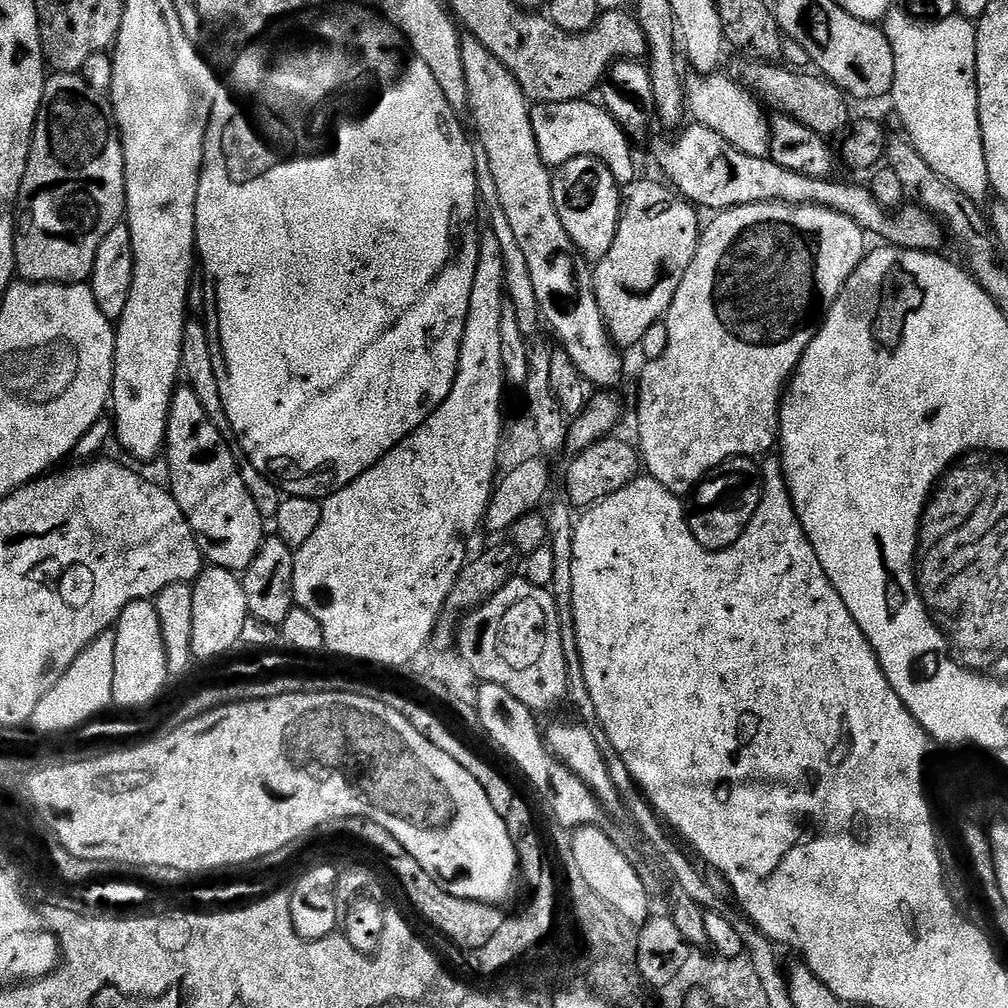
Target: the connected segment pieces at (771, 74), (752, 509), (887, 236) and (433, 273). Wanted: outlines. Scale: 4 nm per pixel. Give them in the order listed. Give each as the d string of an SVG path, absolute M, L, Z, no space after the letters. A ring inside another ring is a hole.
M749 61L745 63L743 83L759 97L776 104L785 115L825 138L849 127L847 95L825 77L810 75L782 64ZM848 124L848 125L847 125Z
M735 456L722 466L718 466L712 475L704 477L690 493L690 507L686 519L690 534L708 552L721 552L738 542L750 526L750 518L758 510L764 493L764 474L761 465L750 456Z
M692 122L689 128L677 138L673 144L660 144L656 148L656 160L660 163L660 168L669 176L671 187L679 192L681 196L690 204L695 204L697 209L712 208L711 210L727 210L746 206L747 204L817 204L823 208L834 210L838 214L846 214L858 226L864 229L865 233L881 236L885 245L894 248L909 248L915 252L935 252L941 251L944 240L946 241L946 229L927 208L919 206L901 206L895 210L889 210L876 200L871 187L860 184L839 184L836 178L810 178L798 174L794 170L786 170L786 166L778 166L768 156L754 158L742 150L735 148L722 134L714 134L706 126Z
M328 12L328 13L326 13L326 14L325 14L325 16L320 16L320 17L318 17L318 18L317 18L317 20L308 20L308 21L306 21L306 22L305 22L305 24L304 24L304 28L303 28L303 26L302 26L302 25L300 25L300 24L296 24L296 25L294 25L294 26L293 26L293 28L292 28L292 29L290 29L290 30L289 30L289 32L288 32L288 33L286 33L286 34L285 34L285 36L284 36L284 37L282 37L282 38L281 38L281 40L268 40L268 39L265 39L265 40L264 40L264 41L263 41L263 43L264 43L264 42L265 42L265 44L264 44L264 48L256 48L256 47L257 47L257 46L249 46L249 47L247 47L247 48L245 48L245 49L243 49L243 51L241 51L241 52L240 52L240 53L239 53L239 55L237 55L237 57L236 57L236 59L235 59L235 60L233 60L233 61L231 61L231 64L230 64L230 69L231 69L231 68L232 68L232 73L230 73L230 74L229 74L229 76L228 76L228 84L227 84L227 80L226 80L226 87L225 87L225 88L224 88L224 89L223 89L223 90L221 90L221 92L219 92L219 93L218 93L218 94L217 94L217 95L216 95L216 101L215 101L215 102L214 102L214 110L213 110L213 111L212 111L212 113L211 113L211 114L210 114L210 122L209 122L209 123L208 123L208 133L207 133L207 134L206 134L206 138L205 138L205 139L204 139L204 165L203 165L203 166L202 166L202 167L200 167L200 181L199 181L199 182L198 182L198 198L197 198L197 199L196 199L196 254L197 254L197 257L199 257L199 262L198 262L198 264L199 264L199 267L200 267L200 268L201 268L201 269L202 269L202 275L203 275L203 277L204 277L204 281L205 281L205 282L206 282L206 294L205 294L205 295L204 295L204 310L203 310L203 313L202 313L202 316L203 316L203 319L204 319L204 320L205 320L205 321L206 321L206 323L207 323L207 325L208 325L208 341L209 341L209 342L210 342L210 354L211 354L211 355L212 355L212 357L213 357L213 358L214 358L214 374L218 374L218 394L222 394L222 406L223 406L223 407L224 407L224 409L225 409L225 410L226 410L226 418L227 418L227 419L228 419L228 421L229 421L229 422L230 422L230 426L231 426L231 427L232 427L232 436L233 436L233 437L234 437L234 440L237 440L237 442L238 442L238 443L240 443L240 448L241 448L241 449L240 449L240 448L239 448L239 451L240 451L240 452L241 452L241 453L243 453L243 452L242 452L242 451L244 451L244 452L245 452L245 454L246 454L246 455L248 455L248 460L249 460L249 462L250 462L250 463L252 463L252 468L253 468L253 470L254 470L254 471L256 471L256 472L261 472L261 474L262 474L262 475L264 475L264 476L273 476L273 478L274 478L274 479L276 479L276 480L277 480L277 482L278 482L278 483L280 483L280 488L281 488L281 490L282 490L282 491L284 491L284 494L287 494L287 495L288 495L288 496L305 496L305 497L306 497L306 498L310 498L310 499L311 499L311 500L318 500L318 501L323 501L323 500L324 500L324 499L325 499L325 498L327 498L327 497L329 497L329 496L333 496L333 494L334 494L334 493L336 493L336 492L337 492L337 491L338 491L338 490L342 490L342 489L343 489L343 488L345 488L345 487L346 487L346 486L350 486L350 482L354 482L354 481L355 481L355 480L356 480L356 479L358 479L358 477L360 477L360 476L361 476L361 475L362 475L362 474L366 474L366 470L370 470L370 469L371 469L371 468L372 468L372 467L374 467L374 465L375 465L375 464L377 464L377 462L379 462L379 460L380 460L380 459L382 459L382 458L383 458L383 457L384 457L384 456L385 456L385 455L386 455L386 454L387 454L387 453L388 453L388 452L389 452L389 451L390 451L390 450L394 450L394 446L398 446L398 445L399 445L399 444L400 444L400 443L402 443L402 441L404 441L404 440L405 440L405 438L407 438L407 437L408 437L408 436L412 436L412 435L413 435L413 434L414 434L414 433L415 433L415 432L416 432L416 431L418 431L418 429L420 429L420 427L422 427L422 426L423 426L423 424L425 424L425 422L426 422L426 421L427 421L427 420L428 420L428 419L429 419L429 418L430 418L430 414L434 414L434 410L438 410L438 406L442 406L442 402L446 402L446 398L447 398L447 397L448 397L448 395L449 395L449 394L450 394L450 390L451 390L451 389L452 389L452 387L453 387L453 386L454 386L454 378L455 378L455 377L456 377L456 371L457 371L457 370L458 370L458 354L459 354L459 353L460 353L460 343L461 343L461 342L462 342L462 334L463 334L463 333L464 333L464 331L465 331L465 330L466 330L466 314L467 314L467 313L468 313L468 311L469 311L469 310L470 310L470 290L474 290L474 270L478 270L478 250L479 250L479 249L480 249L480 241L479 241L479 239L478 239L478 227L477 227L477 228L476 228L476 208L477 208L477 210L478 210L478 193L477 193L477 190L476 190L476 163L475 163L475 162L474 162L474 144L473 144L473 141L472 141L472 140L471 140L471 139L470 139L470 136L469 136L469 133L468 133L468 132L467 132L467 131L466 131L466 128L465 128L465 132L466 132L466 133L464 133L464 128L463 128L463 126L462 126L462 125L460 125L460 120L459 120L459 118L458 118L458 117L456 117L456 116L459 116L459 115L458 115L458 112L457 112L457 109L455 109L455 108L452 108L452 107L451 107L451 106L450 106L450 102L446 102L446 94L442 94L442 90L441 90L441 88L439 88L439 86L438 86L438 82L437 82L437 80L436 80L436 79L434 79L434 74L430 74L430 70L429 70L429 69L428 69L428 68L427 68L427 67L426 67L426 62L422 62L422 58L418 58L418 57L417 57L417 56L416 56L416 55L415 55L415 54L414 54L414 53L413 53L413 52L412 52L412 49L411 49L411 48L409 48L409 47L408 47L408 41L407 41L407 40L405 40L405 39L404 39L404 37L403 37L403 36L401 36L401 35L400 35L400 33L399 33L399 32L397 32L397 31L396 31L396 29L395 29L395 28L393 28L393 27L392 27L392 25L391 25L391 24L389 24L389 23L387 23L387 22L385 22L385 21L384 21L384 20L383 20L383 19L380 19L380 18L375 18L375 19L376 19L376 20L371 20L371 18L370 18L370 17L368 17L368 16L363 16L363 14L362 14L362 13L360 13L360 12Z

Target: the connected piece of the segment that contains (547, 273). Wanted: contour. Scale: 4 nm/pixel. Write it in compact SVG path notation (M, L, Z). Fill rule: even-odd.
M465 35L460 41L462 46L462 66L466 69L466 90L468 94L467 111L472 112L472 128L474 140L479 147L486 150L486 159L490 162L490 174L494 174L494 183L498 189L498 202L506 210L506 217L511 223L519 248L526 257L530 268L531 281L534 282L534 293L543 323L556 331L559 347L570 354L570 362L578 366L589 385L597 384L600 390L612 390L617 386L620 375L624 372L624 360L621 349L614 346L608 335L608 326L604 323L604 315L596 301L596 287L592 277L594 268L587 256L582 255L578 246L566 234L566 226L562 226L562 218L558 218L558 210L554 206L554 190L552 189L553 173L547 164L542 162L542 154L538 150L538 138L534 138L532 125L532 108L527 94L518 86L518 78L478 42L478 38Z

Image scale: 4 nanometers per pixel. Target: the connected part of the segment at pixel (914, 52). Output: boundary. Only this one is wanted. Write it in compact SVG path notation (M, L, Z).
M893 10L882 22L882 27L890 46L894 50L896 81L892 92L917 92L916 97L900 96L896 100L896 112L904 119L907 139L930 162L939 176L946 178L962 194L977 202L989 195L988 167L984 153L983 132L980 129L979 90L976 85L976 24L959 14L944 20L925 20L907 11Z

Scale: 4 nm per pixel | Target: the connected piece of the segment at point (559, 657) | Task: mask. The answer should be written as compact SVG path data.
M516 578L509 579L508 583L503 588L499 588L485 604L481 604L476 611L469 612L467 616L461 619L454 641L454 648L458 656L469 664L469 668L476 675L477 681L485 684L497 684L506 690L510 690L510 694L514 694L514 698L518 698L518 702L522 702L537 714L543 714L547 708L552 708L555 704L565 703L567 694L566 659L562 652L562 637L558 626L558 610L555 609L555 598L548 588L540 588L538 585L528 581L527 578L520 578L520 580L516 580Z

